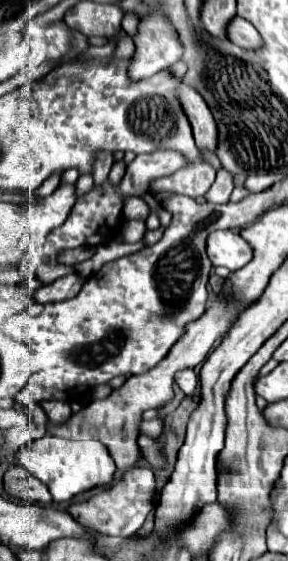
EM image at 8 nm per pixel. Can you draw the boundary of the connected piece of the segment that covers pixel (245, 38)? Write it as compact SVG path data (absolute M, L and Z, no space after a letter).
M235 17L233 21L229 21L229 29L225 33L231 43L235 43L243 49L259 49L261 47L261 35L249 21L245 21L241 17Z

